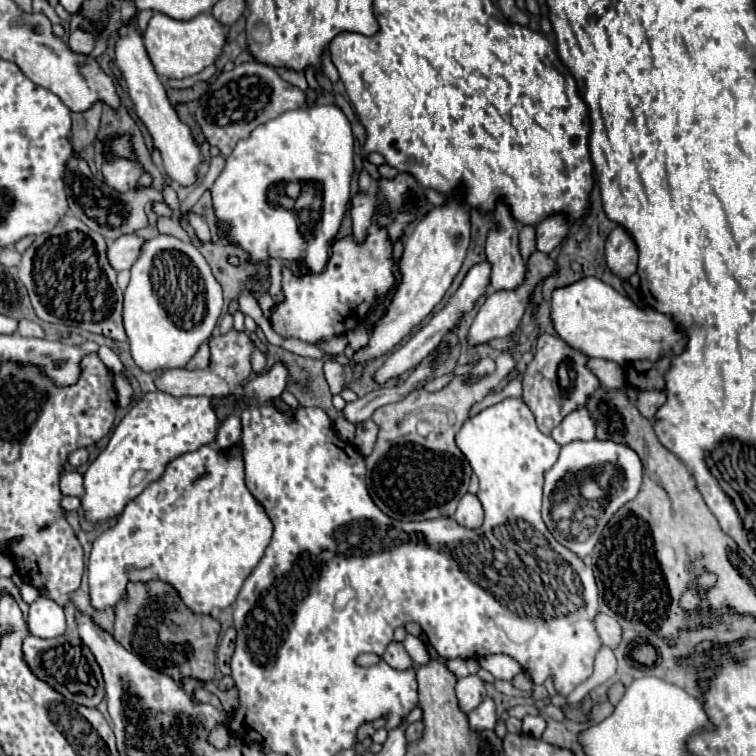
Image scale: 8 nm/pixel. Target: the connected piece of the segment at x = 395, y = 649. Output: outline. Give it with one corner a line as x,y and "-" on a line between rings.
391,642
389,644
389,648
387,648
387,652
383,654
383,658
385,658
385,662
389,664
389,666
393,666
395,670
407,670
407,668
411,668
413,666
413,660
409,658
409,654
405,652
405,648
403,648
403,644
399,642

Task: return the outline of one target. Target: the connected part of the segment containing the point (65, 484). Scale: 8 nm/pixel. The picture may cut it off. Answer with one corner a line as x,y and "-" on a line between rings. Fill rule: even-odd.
65,470
61,474
61,492
67,496
83,496
83,476
75,470

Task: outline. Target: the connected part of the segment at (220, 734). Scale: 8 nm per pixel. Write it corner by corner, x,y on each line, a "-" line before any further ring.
217,724
217,726
211,730
209,742
211,742
211,746
215,746
215,748
219,748
219,750
223,750
223,748
229,746
229,732
227,732
225,724

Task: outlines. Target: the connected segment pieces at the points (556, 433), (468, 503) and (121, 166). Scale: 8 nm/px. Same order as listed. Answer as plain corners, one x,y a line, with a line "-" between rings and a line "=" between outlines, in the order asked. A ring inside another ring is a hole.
581,408
577,412
571,412
553,432
553,440
559,444
575,442
575,440
591,440
595,438
595,424
589,418
587,408
=
465,494
457,506
457,512
453,516
463,528
469,530
477,530
483,524
483,508
477,496
473,494
=
111,158
103,164
103,178
115,192
127,192
135,188
141,172
141,164
129,162
125,158

